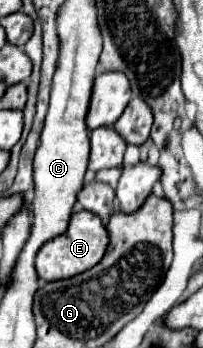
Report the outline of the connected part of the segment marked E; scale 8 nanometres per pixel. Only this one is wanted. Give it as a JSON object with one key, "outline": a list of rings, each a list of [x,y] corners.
{"outline":[[[81,211],[81,213],[73,213],[69,227],[63,235],[57,235],[55,239],[47,241],[35,259],[35,267],[37,267],[37,275],[45,281],[59,281],[59,279],[69,279],[77,273],[83,273],[87,269],[91,269],[93,265],[97,265],[105,253],[107,247],[107,231],[101,223],[101,219],[95,213],[89,211]]]}

